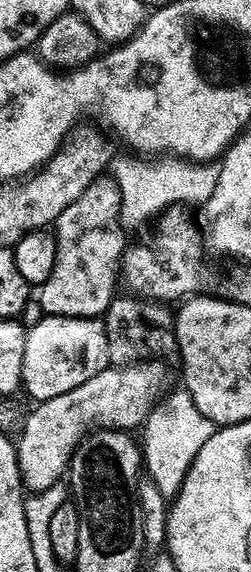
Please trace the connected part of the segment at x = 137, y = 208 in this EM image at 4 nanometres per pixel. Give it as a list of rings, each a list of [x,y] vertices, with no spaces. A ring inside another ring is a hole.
[[[124,154],[128,156],[115,155],[111,161],[110,172],[113,180],[119,186],[120,196],[120,226],[126,232],[138,230],[144,227],[148,220],[152,219],[156,214],[161,215],[169,208],[196,204],[203,205],[208,201],[211,194],[214,194],[214,187],[218,186],[218,177],[221,173],[220,161],[209,161],[207,164],[196,165],[191,161],[182,158],[160,158],[158,162],[144,162],[142,158]]]

